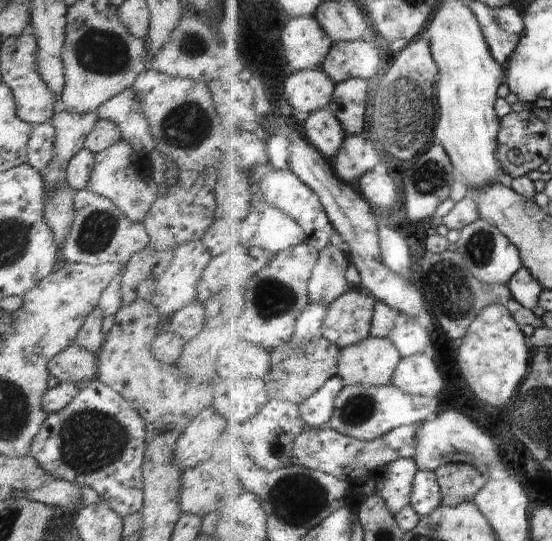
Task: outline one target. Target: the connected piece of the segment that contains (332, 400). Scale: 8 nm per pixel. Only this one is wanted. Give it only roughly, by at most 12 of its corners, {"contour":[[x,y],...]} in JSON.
{"contour":[[334,376],[301,404],[308,428],[330,426],[345,386]]}

